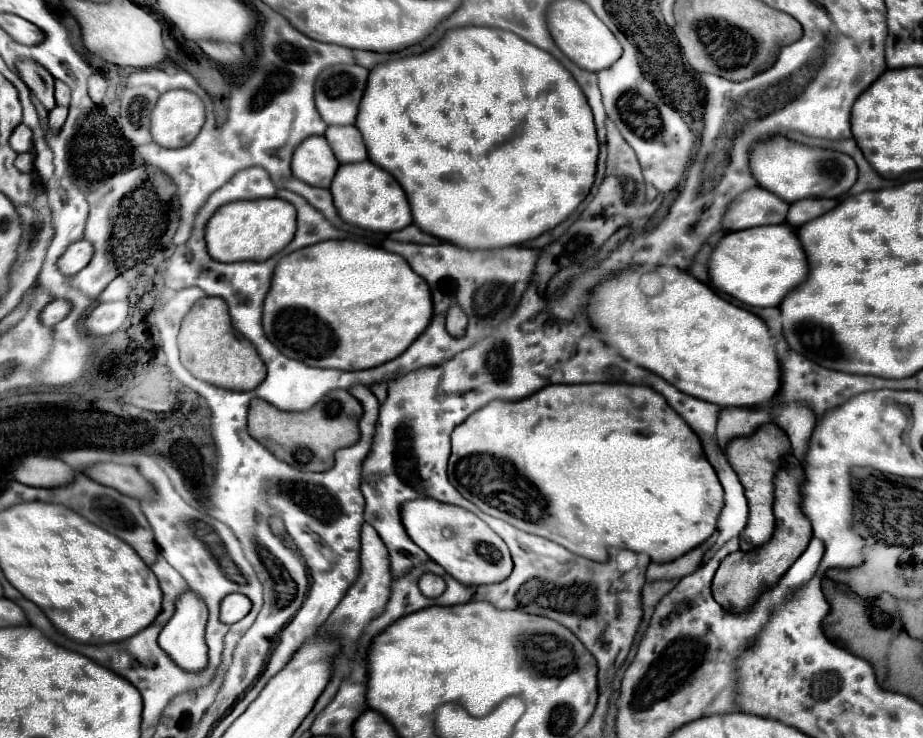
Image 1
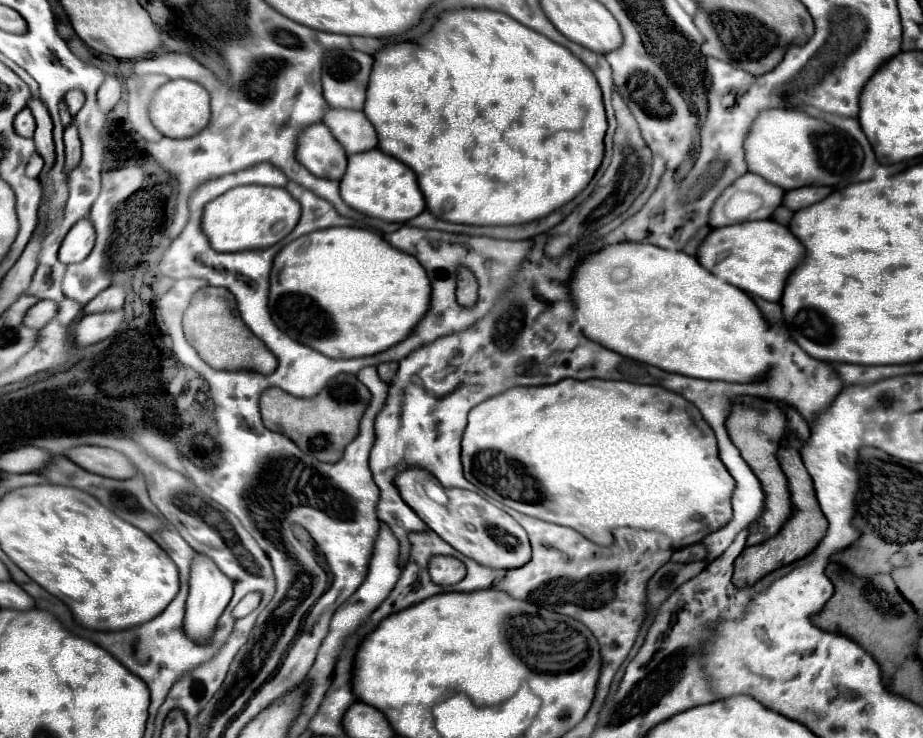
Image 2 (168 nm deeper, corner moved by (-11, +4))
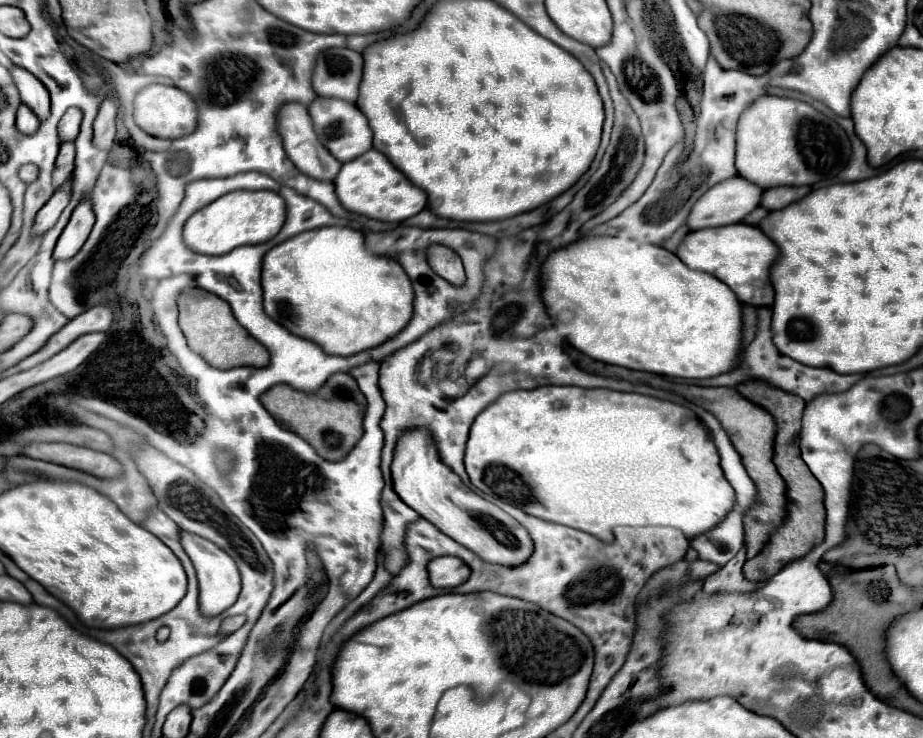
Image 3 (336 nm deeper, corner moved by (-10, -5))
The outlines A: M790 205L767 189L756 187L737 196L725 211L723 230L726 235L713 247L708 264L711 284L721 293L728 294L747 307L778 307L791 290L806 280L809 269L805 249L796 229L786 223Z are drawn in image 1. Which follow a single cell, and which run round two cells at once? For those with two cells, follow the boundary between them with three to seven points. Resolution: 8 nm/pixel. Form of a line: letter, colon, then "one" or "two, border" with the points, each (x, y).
A: two, border (785, 223), (753, 226), (726, 233)

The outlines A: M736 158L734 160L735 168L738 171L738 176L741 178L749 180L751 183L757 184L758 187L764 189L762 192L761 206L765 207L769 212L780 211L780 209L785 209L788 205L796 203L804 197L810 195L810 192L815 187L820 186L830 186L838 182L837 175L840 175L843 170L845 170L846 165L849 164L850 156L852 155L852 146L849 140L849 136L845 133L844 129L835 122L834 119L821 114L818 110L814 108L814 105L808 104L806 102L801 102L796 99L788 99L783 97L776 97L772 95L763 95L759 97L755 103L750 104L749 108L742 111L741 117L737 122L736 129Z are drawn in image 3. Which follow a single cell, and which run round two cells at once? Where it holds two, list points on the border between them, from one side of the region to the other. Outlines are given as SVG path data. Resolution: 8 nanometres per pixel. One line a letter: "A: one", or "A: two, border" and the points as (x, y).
A: two, border (813, 188), (808, 185), (777, 185), (767, 187), (764, 190)

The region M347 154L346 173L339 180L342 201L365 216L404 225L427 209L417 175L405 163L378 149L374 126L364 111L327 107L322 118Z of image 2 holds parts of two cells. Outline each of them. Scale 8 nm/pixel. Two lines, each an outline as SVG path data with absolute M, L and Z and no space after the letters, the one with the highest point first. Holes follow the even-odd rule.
M327 107L322 122L347 155L378 147L375 128L364 111Z
M378 149L347 155L346 173L339 180L342 201L365 216L404 225L427 209L417 175L405 163Z

